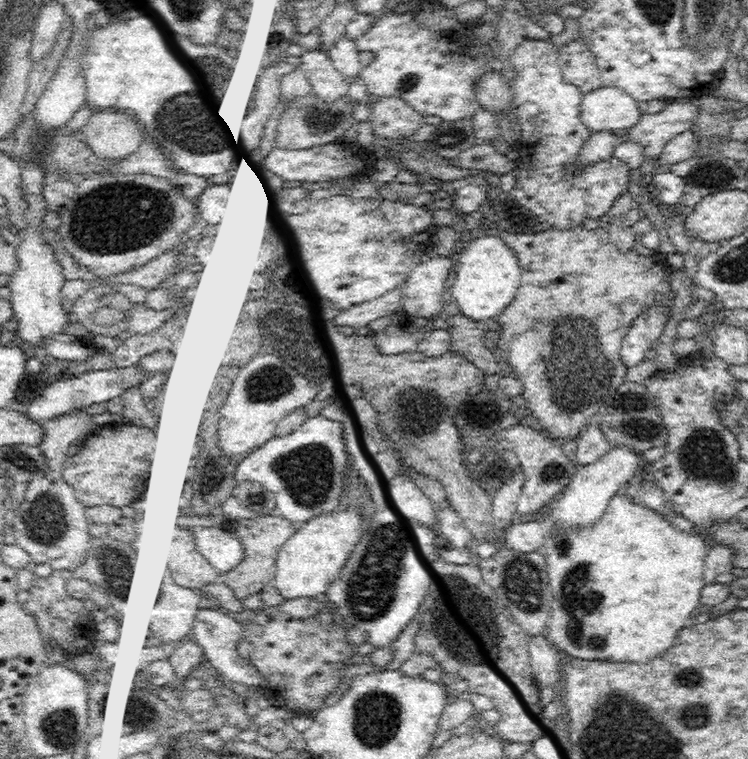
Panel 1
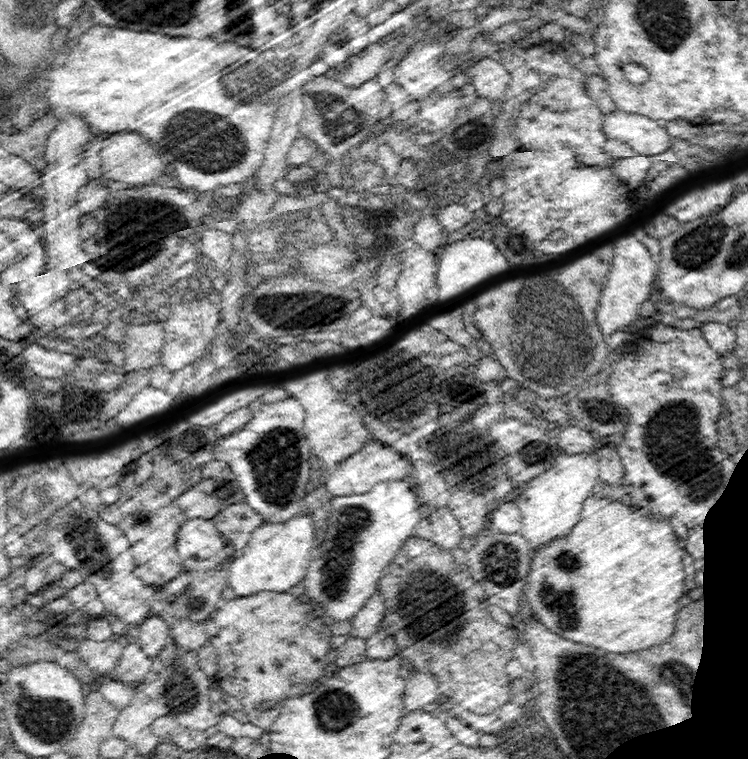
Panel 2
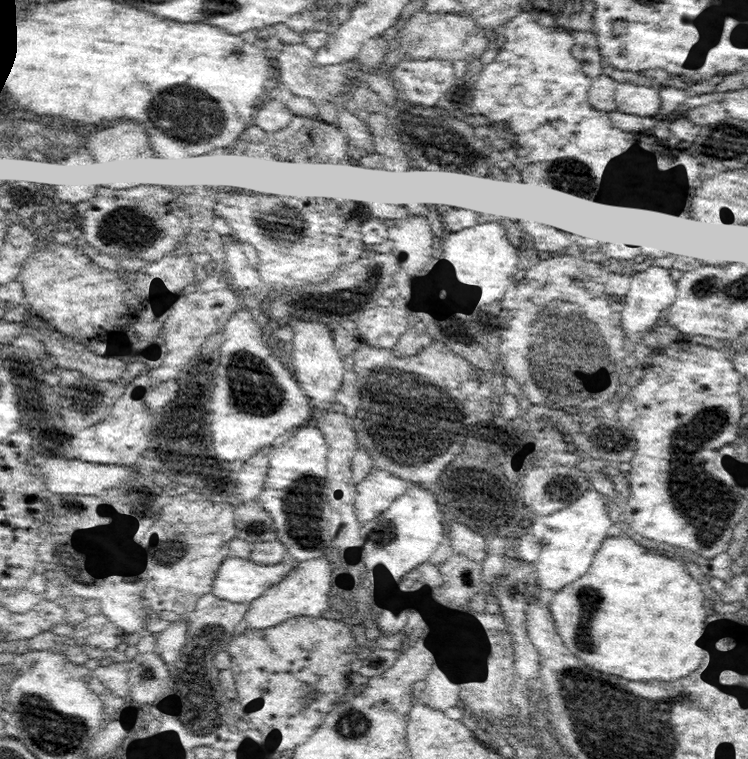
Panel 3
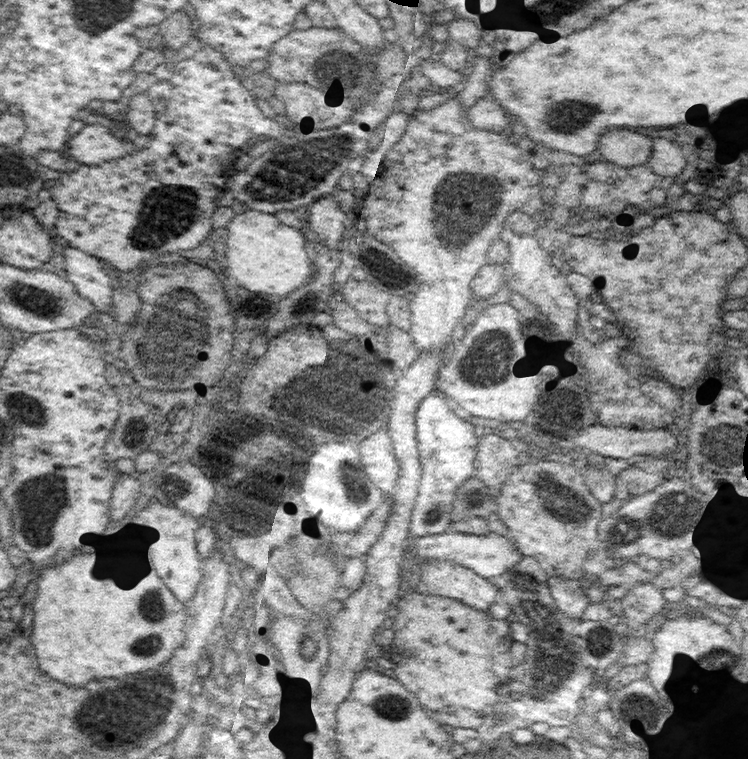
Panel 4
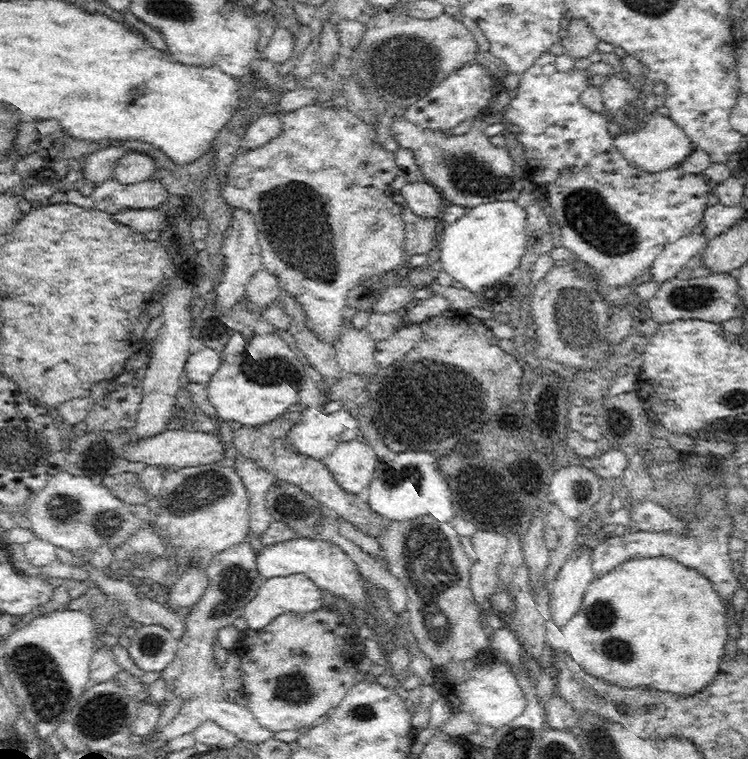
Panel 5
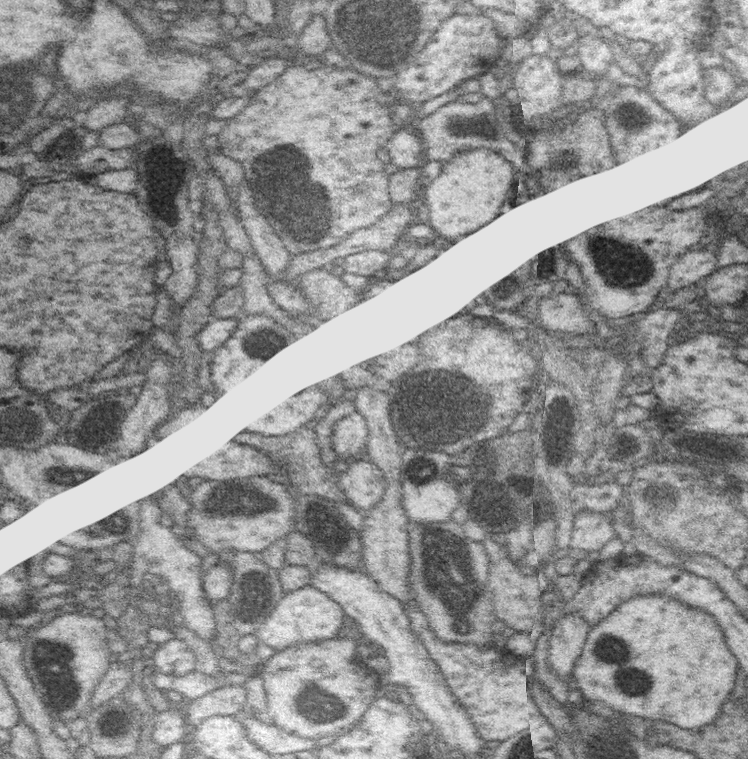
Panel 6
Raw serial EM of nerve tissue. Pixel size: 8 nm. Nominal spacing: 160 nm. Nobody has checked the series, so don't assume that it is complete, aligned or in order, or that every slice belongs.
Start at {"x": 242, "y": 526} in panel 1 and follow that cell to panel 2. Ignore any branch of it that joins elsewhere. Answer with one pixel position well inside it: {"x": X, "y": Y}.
{"x": 235, "y": 523}

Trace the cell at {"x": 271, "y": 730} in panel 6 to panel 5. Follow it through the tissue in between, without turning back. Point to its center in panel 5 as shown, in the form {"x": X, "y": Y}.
{"x": 233, "y": 580}

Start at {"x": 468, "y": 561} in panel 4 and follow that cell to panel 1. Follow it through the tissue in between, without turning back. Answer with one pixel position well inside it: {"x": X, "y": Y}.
{"x": 219, "y": 547}

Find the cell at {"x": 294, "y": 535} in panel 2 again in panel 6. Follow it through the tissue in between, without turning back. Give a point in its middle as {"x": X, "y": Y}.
{"x": 305, "y": 615}

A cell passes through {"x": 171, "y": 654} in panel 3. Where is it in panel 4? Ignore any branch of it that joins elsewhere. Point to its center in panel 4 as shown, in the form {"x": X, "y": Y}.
{"x": 570, "y": 599}

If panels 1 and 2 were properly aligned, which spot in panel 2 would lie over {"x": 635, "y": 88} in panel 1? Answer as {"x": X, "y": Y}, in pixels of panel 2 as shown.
{"x": 646, "y": 106}

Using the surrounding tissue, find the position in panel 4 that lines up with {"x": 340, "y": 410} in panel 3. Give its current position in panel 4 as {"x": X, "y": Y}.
{"x": 408, "y": 384}

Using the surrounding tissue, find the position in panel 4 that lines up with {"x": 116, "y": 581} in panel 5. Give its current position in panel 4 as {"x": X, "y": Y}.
{"x": 627, "y": 577}

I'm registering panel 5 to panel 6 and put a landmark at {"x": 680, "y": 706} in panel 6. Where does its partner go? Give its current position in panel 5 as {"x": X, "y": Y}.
{"x": 677, "y": 683}

